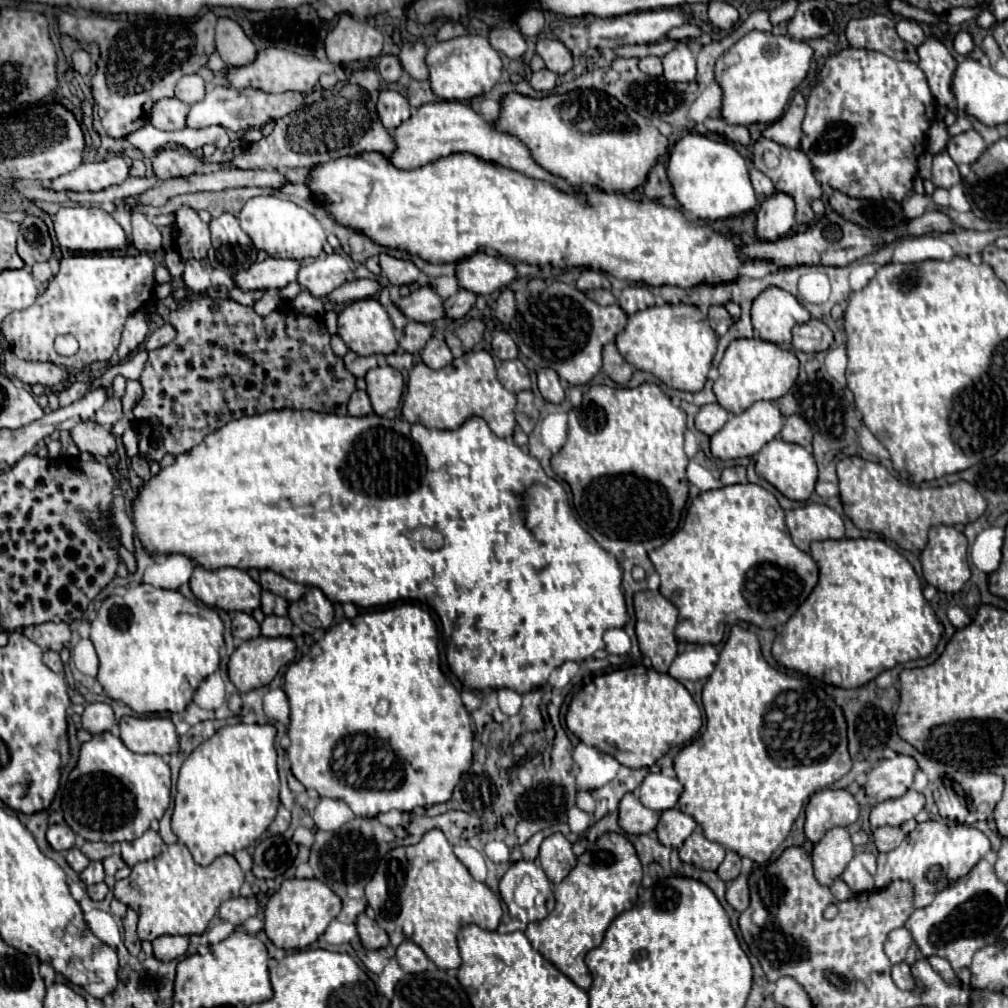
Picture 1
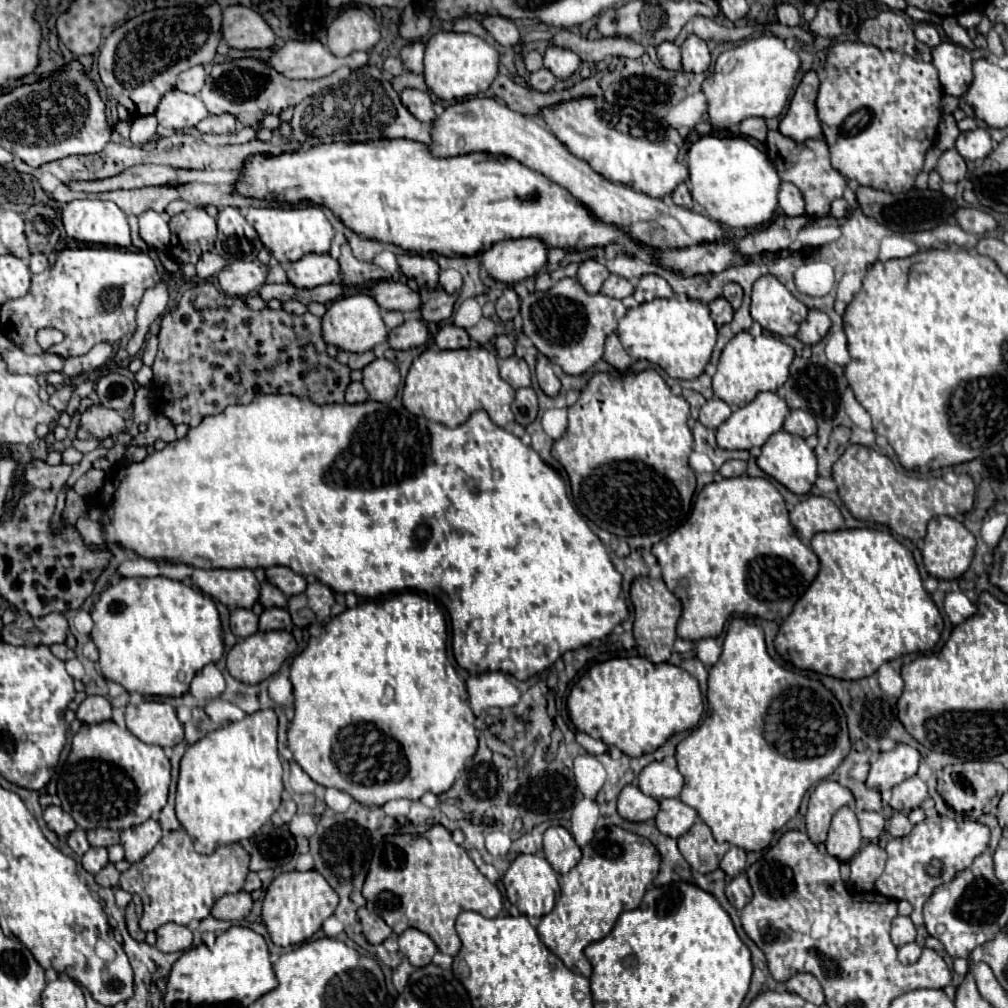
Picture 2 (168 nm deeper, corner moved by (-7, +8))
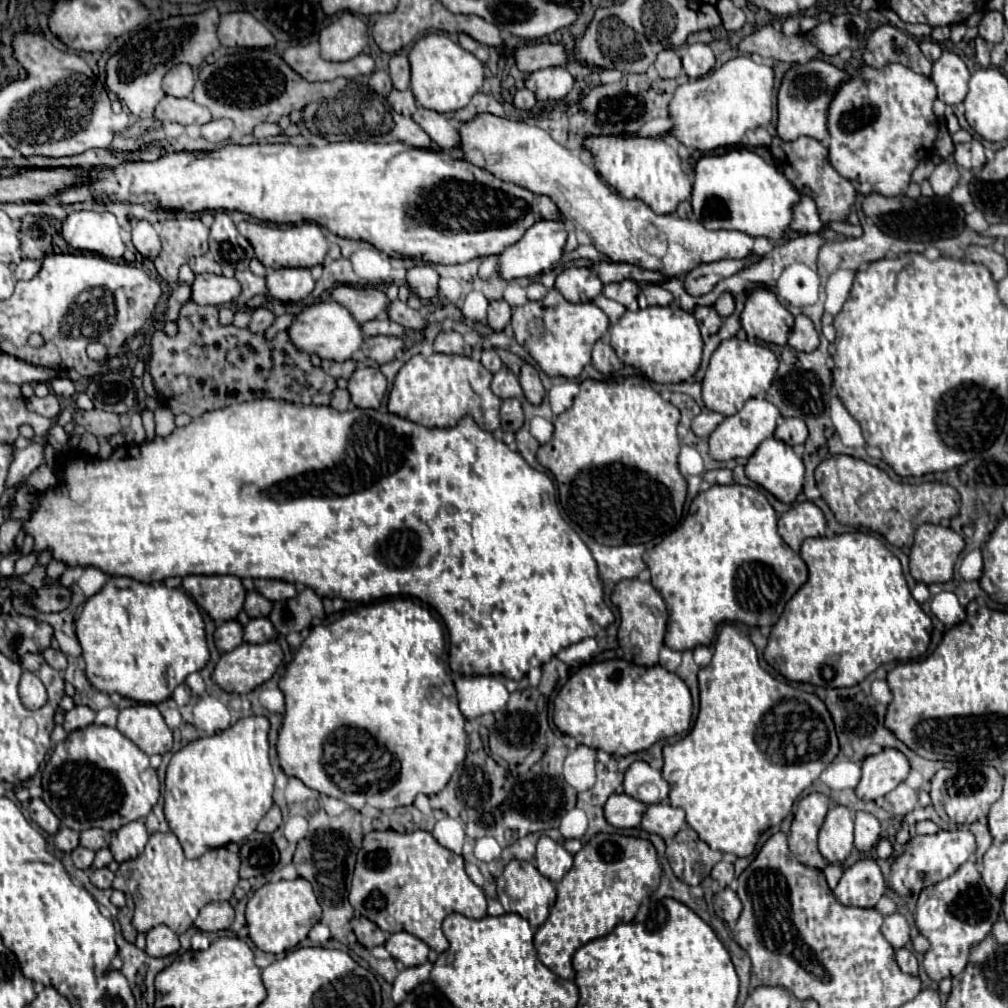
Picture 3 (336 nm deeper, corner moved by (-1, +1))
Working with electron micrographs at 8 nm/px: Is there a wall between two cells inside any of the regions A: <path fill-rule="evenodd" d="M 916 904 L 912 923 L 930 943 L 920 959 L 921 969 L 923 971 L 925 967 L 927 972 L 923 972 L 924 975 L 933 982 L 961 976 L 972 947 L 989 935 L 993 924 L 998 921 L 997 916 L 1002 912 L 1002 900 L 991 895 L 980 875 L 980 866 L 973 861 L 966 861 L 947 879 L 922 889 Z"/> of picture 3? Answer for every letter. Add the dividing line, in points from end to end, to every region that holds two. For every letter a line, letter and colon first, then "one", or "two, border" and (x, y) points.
A: one

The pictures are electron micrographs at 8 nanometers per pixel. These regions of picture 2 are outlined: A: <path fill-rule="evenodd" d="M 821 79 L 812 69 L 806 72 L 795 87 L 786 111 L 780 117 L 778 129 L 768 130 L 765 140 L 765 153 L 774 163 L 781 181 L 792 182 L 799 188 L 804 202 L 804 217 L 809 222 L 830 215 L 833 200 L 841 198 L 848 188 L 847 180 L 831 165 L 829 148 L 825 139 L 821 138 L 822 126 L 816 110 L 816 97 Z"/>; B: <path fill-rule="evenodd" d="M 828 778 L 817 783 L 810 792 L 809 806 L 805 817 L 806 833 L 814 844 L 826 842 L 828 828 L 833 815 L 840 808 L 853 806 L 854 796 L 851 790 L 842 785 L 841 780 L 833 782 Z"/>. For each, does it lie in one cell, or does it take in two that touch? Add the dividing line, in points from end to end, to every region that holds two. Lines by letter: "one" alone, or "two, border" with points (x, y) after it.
A: two, border (777, 129), (786, 137), (795, 141), (800, 142), (810, 138), (820, 138)
B: one

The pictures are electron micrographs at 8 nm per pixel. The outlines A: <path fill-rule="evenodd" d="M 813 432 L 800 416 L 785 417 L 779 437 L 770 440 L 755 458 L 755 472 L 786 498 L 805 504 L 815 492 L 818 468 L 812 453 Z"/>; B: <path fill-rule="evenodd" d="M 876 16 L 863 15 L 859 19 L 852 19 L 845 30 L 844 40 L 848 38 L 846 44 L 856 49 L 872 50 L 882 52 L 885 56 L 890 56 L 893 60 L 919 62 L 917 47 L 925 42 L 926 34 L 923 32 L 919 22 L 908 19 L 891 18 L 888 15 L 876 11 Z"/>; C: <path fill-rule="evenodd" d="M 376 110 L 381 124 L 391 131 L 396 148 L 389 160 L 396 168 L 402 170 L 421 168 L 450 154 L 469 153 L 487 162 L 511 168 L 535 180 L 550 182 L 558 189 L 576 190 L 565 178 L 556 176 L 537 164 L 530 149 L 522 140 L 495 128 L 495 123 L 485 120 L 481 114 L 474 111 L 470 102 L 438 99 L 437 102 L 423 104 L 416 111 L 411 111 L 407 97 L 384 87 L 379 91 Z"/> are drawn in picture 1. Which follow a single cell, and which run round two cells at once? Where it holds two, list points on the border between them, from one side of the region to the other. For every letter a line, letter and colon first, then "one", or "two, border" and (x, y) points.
A: two, border (779, 437), (794, 443), (809, 449)
B: two, border (897, 20), (895, 23), (896, 33), (901, 39), (908, 41), (916, 47)
C: two, border (413, 111), (408, 119), (402, 121), (391, 131)

